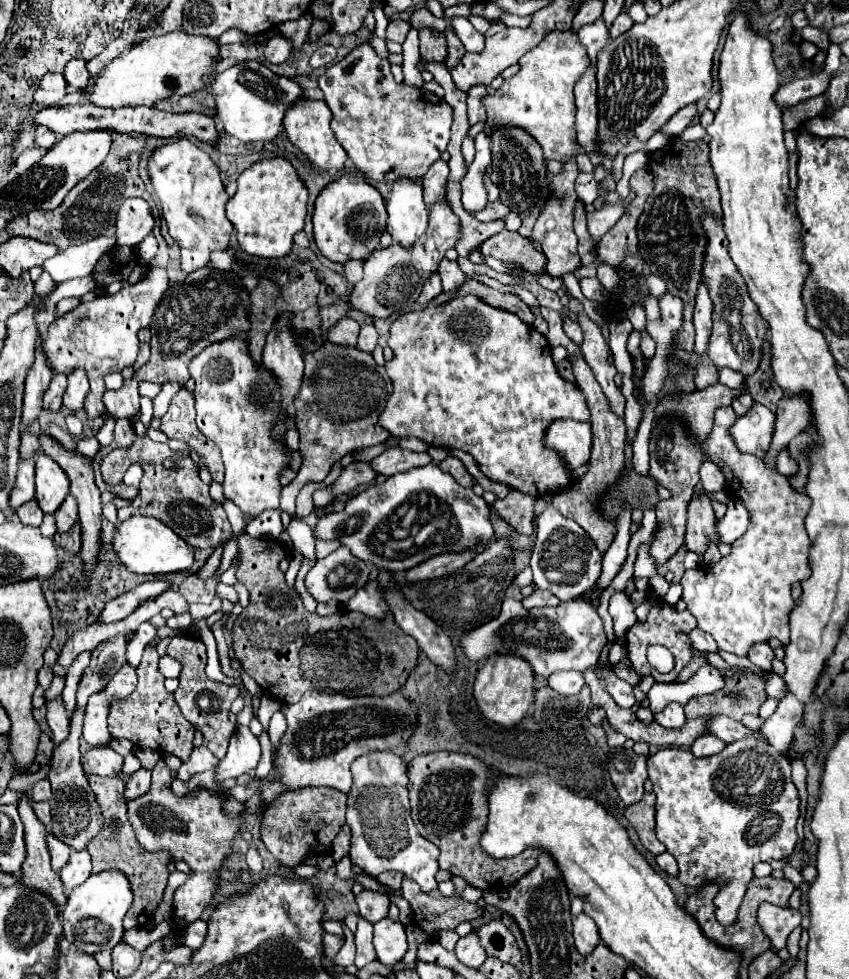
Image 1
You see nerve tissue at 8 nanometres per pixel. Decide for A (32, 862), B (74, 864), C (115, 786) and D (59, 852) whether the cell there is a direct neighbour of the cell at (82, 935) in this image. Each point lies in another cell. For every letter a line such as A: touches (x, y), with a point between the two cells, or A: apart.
A: touches (65, 901)
B: touches (81, 883)
C: touches (127, 880)
D: apart

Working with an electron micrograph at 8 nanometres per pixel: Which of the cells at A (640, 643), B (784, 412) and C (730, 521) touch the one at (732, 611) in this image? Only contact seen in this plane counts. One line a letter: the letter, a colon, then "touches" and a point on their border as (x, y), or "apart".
A: touches (693, 616)
B: touches (766, 466)
C: touches (749, 514)

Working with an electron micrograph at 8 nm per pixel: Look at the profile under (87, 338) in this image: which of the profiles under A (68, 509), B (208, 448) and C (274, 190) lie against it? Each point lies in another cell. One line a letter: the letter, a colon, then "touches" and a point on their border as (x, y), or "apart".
A: apart
B: apart
C: apart

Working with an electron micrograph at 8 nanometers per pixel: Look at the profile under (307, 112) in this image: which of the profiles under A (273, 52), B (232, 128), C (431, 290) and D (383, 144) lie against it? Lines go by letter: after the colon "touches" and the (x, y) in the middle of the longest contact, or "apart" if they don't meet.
A: apart
B: touches (286, 111)
C: apart
D: touches (334, 132)

